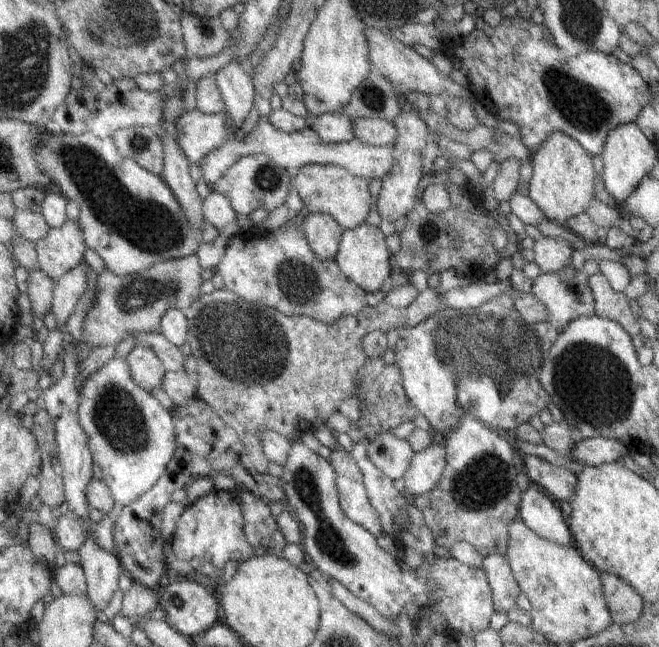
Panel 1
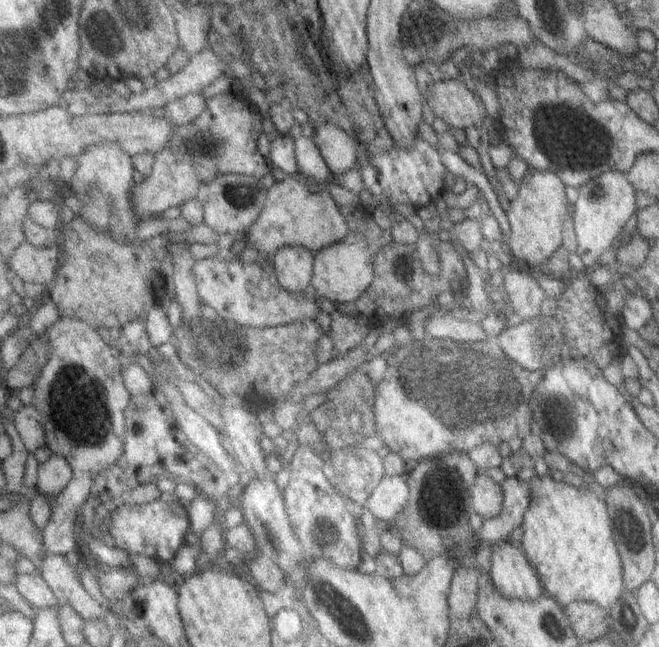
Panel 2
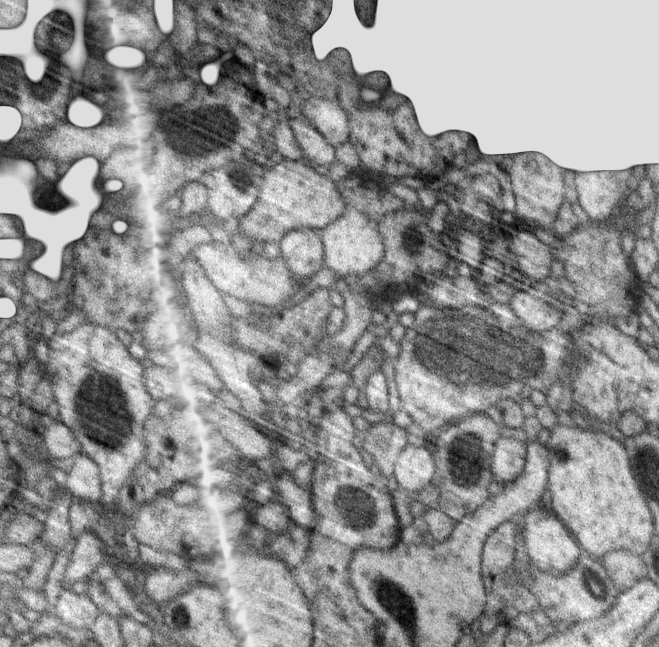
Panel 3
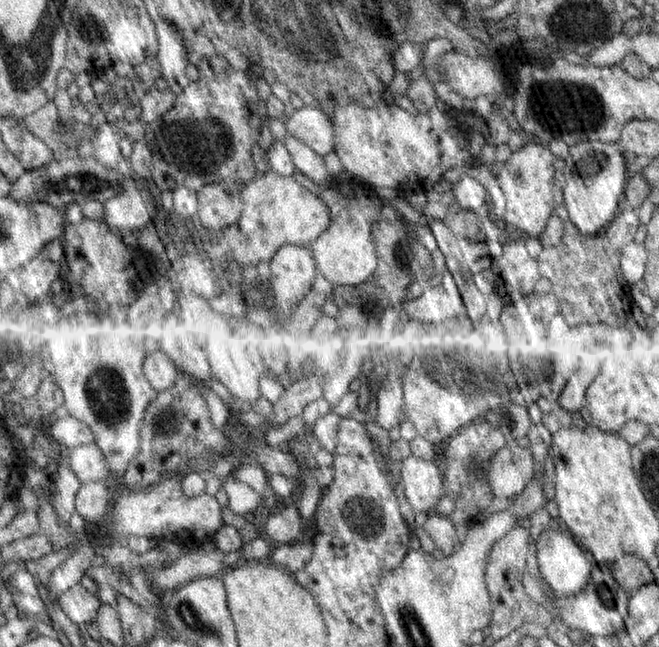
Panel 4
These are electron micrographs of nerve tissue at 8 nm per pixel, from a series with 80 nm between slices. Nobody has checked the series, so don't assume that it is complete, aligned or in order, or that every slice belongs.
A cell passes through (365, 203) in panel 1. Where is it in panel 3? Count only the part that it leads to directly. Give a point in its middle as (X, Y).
(295, 196)

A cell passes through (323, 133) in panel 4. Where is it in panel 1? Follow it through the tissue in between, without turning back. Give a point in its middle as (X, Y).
(379, 132)

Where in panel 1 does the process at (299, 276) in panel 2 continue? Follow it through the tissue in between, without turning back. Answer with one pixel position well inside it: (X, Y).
(325, 233)

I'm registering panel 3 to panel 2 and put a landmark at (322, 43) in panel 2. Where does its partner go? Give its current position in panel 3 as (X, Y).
(317, 18)

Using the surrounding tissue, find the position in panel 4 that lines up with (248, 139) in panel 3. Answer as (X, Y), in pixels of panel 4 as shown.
(241, 148)

